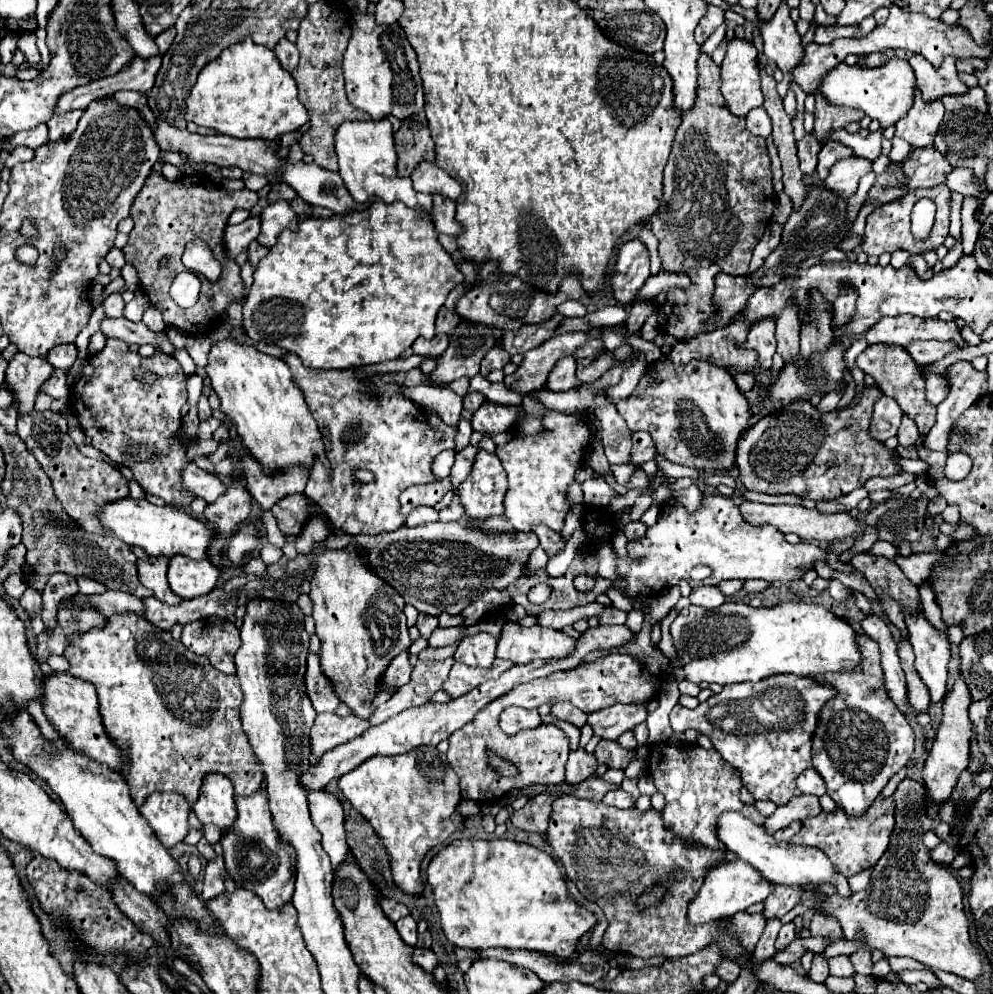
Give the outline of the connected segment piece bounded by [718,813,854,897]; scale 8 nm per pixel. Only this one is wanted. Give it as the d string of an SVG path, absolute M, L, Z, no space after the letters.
M724 813L718 819L718 839L728 847L728 851L736 853L740 859L748 861L756 871L760 871L768 881L776 885L800 885L800 887L820 887L820 885L834 885L836 893L842 897L854 895L848 885L848 877L842 875L830 859L816 847L806 845L792 845L776 841L772 835L764 831L762 825L746 819L742 813Z

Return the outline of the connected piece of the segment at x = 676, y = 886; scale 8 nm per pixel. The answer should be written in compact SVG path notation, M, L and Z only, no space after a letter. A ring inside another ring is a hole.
M560 795L552 803L546 841L560 857L566 875L576 883L580 893L600 905L606 913L608 929L602 939L606 949L642 959L670 959L696 953L710 943L720 943L728 959L738 959L742 967L748 965L750 953L744 951L736 937L724 929L724 921L706 923L700 927L692 927L686 921L686 905L698 893L706 867L718 863L726 855L704 847L686 849L676 835L664 829L662 815L654 809L642 813L636 807L618 809L588 799ZM676 869L680 871L676 875L678 879L670 885L666 897L654 907L638 913L634 909L634 899L656 879L662 879Z

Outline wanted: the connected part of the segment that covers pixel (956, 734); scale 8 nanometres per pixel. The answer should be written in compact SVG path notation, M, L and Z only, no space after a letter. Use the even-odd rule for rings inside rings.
M962 679L956 681L952 693L944 699L944 707L942 707L942 725L938 729L936 741L930 749L930 755L926 759L926 767L922 771L922 779L926 783L926 791L928 791L928 799L934 803L944 803L948 801L958 775L968 767L968 749L970 749L970 737L972 737L972 723L968 719L968 705L970 705L972 697L970 691L966 687L966 683Z

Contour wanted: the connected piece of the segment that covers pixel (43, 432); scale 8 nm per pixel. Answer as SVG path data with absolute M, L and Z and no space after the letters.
M34 409L34 411L26 413L26 415L20 415L20 417L18 417L18 437L26 443L28 451L36 457L36 461L44 467L46 475L52 479L56 497L58 497L58 499L62 501L62 505L66 507L66 513L68 513L74 521L78 521L86 531L106 535L106 533L102 531L98 519L96 519L96 511L98 511L98 507L100 507L102 503L106 503L106 501L116 501L116 499L128 497L128 481L124 479L124 475L122 475L118 469L114 469L112 465L108 465L108 463L100 463L100 461L96 461L96 459L84 457L84 455L78 451L78 447L74 445L72 437L68 435L68 421L66 421L66 417L64 417L62 413L36 411L36 409Z

